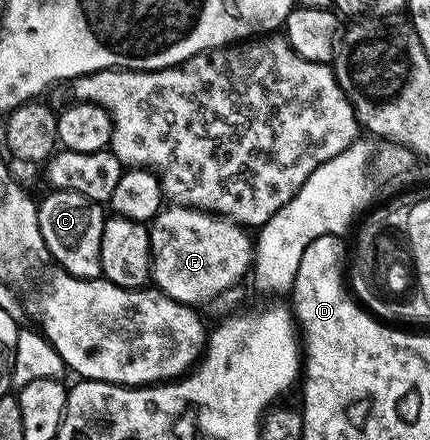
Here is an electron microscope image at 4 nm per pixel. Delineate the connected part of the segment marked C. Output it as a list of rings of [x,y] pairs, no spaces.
[[[48,190],[48,195],[38,200],[39,228],[41,237],[45,237],[45,245],[49,249],[52,259],[59,264],[63,270],[69,272],[78,279],[98,279],[103,274],[101,269],[101,233],[105,222],[104,208],[96,203],[94,199],[85,197],[76,191]]]

